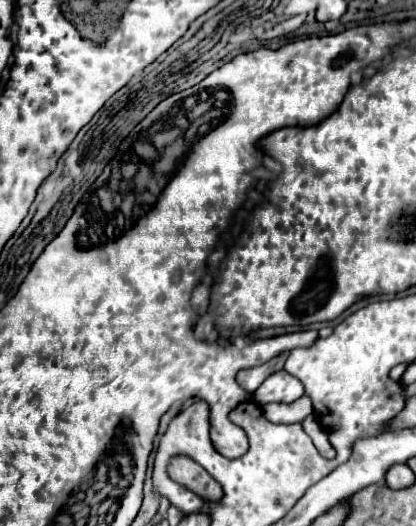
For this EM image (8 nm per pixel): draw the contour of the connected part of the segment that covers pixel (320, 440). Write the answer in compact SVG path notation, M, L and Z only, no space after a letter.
M309 415L309 417L303 421L303 429L305 429L305 433L313 439L317 451L319 451L323 457L335 455L335 449L329 445L329 435L327 435L327 431L323 429L323 425L317 423L315 415Z

